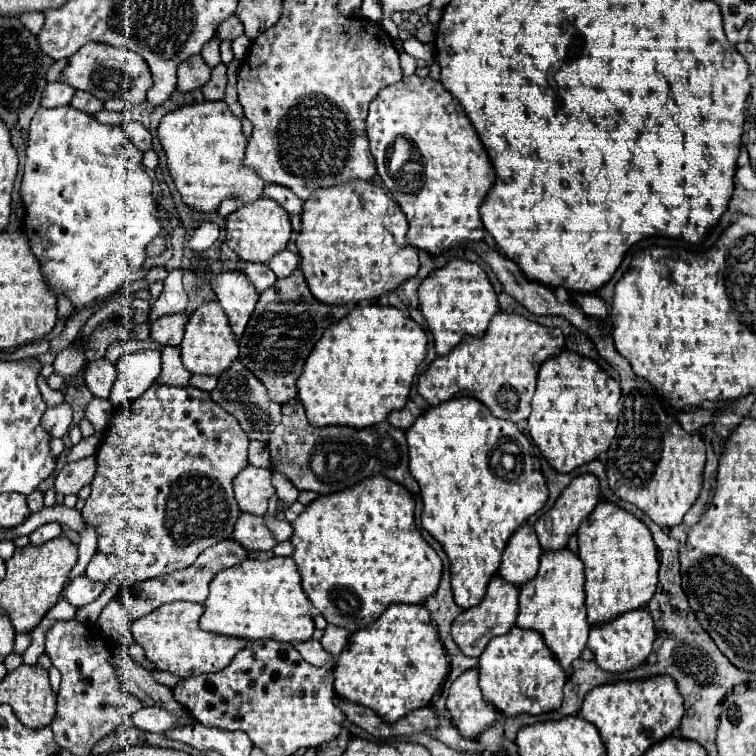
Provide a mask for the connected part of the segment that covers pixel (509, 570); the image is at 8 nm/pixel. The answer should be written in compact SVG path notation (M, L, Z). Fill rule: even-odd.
M524 523L508 541L498 575L512 585L524 585L538 573L542 547L534 529Z

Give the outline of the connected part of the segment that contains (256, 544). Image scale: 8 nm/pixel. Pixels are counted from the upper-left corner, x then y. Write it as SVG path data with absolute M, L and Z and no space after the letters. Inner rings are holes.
M242 513L236 521L234 527L234 539L246 547L248 551L256 549L256 551L268 551L272 549L278 541L272 535L272 531L264 525L264 517L258 515L246 515Z

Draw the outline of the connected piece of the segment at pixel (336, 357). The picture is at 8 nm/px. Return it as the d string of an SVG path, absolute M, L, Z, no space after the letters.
M358 305L348 317L330 325L314 345L296 383L298 397L314 427L372 427L408 401L418 365L426 357L426 333L396 307Z

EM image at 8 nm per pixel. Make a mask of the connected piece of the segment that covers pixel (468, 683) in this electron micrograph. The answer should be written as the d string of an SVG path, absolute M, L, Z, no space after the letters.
M476 669L462 673L450 685L446 709L450 711L454 727L466 739L480 737L480 733L484 733L498 719L498 711L482 697Z

